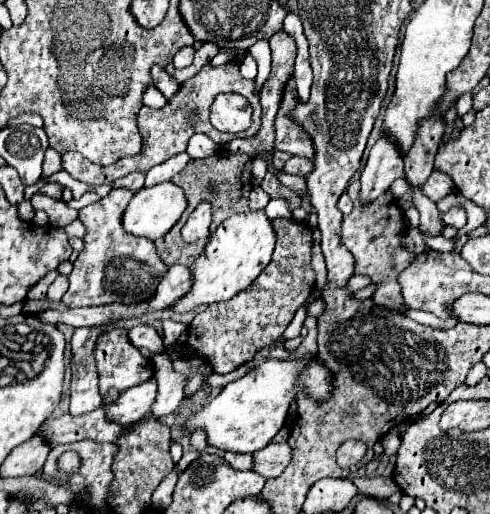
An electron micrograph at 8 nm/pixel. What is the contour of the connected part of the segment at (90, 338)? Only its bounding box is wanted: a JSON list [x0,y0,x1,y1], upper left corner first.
[70,327,102,415]

